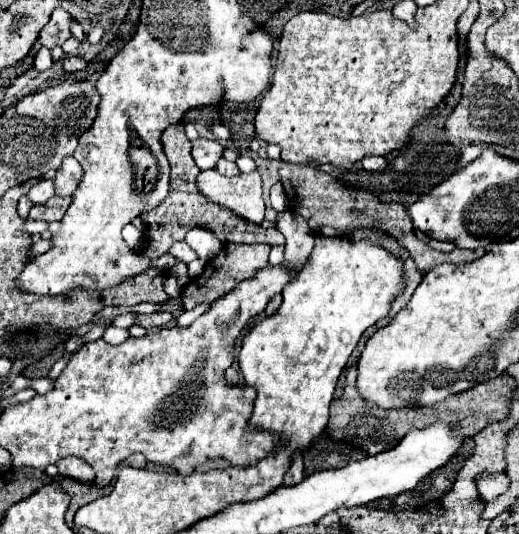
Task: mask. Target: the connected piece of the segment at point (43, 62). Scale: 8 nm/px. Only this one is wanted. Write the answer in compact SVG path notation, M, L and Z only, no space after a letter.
M41 47L41 49L37 51L37 55L35 55L35 63L33 63L33 65L35 65L35 69L37 69L37 71L45 71L45 69L49 69L49 67L53 65L49 49Z

